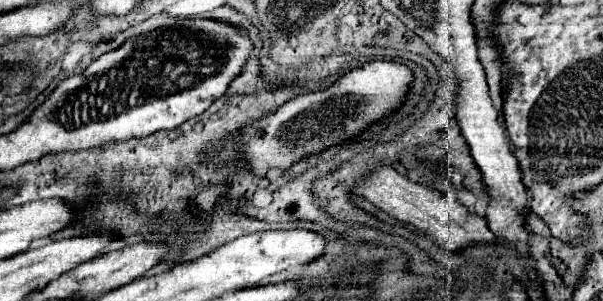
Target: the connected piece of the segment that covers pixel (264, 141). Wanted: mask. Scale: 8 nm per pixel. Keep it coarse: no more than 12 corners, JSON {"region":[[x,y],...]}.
{"region":[[364,63],[242,133],[258,177],[352,139],[408,93],[412,71]]}

